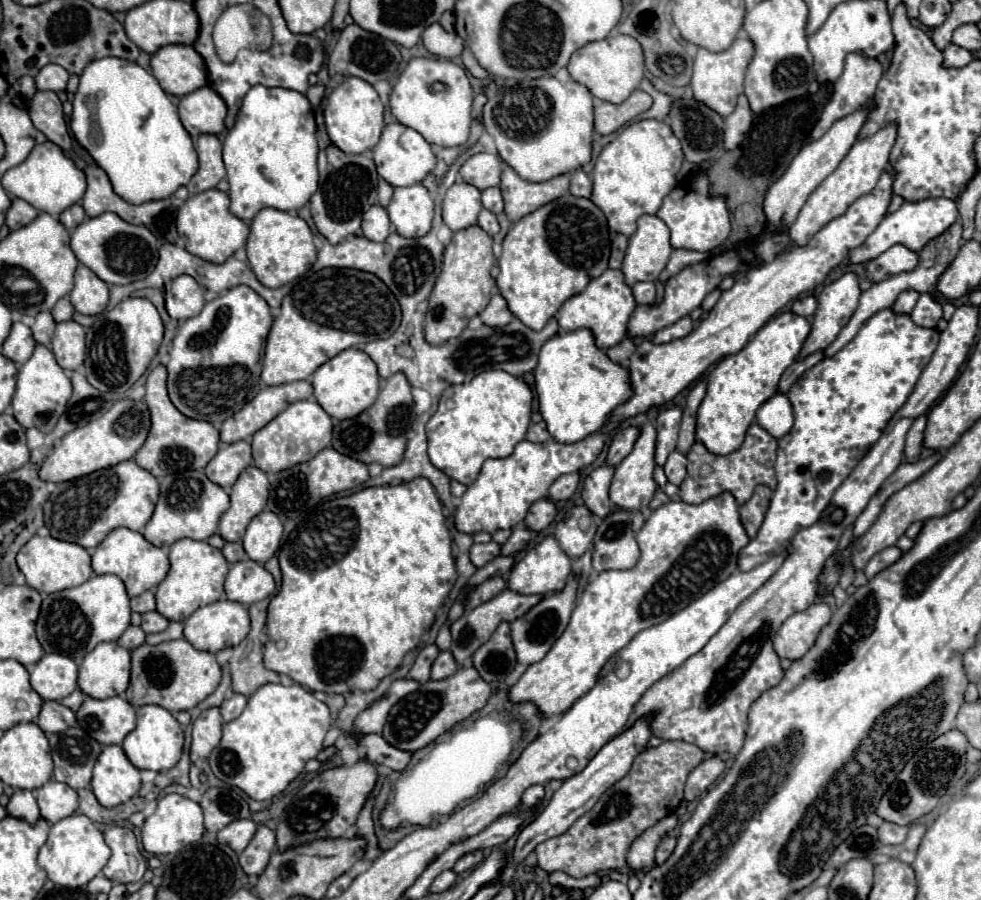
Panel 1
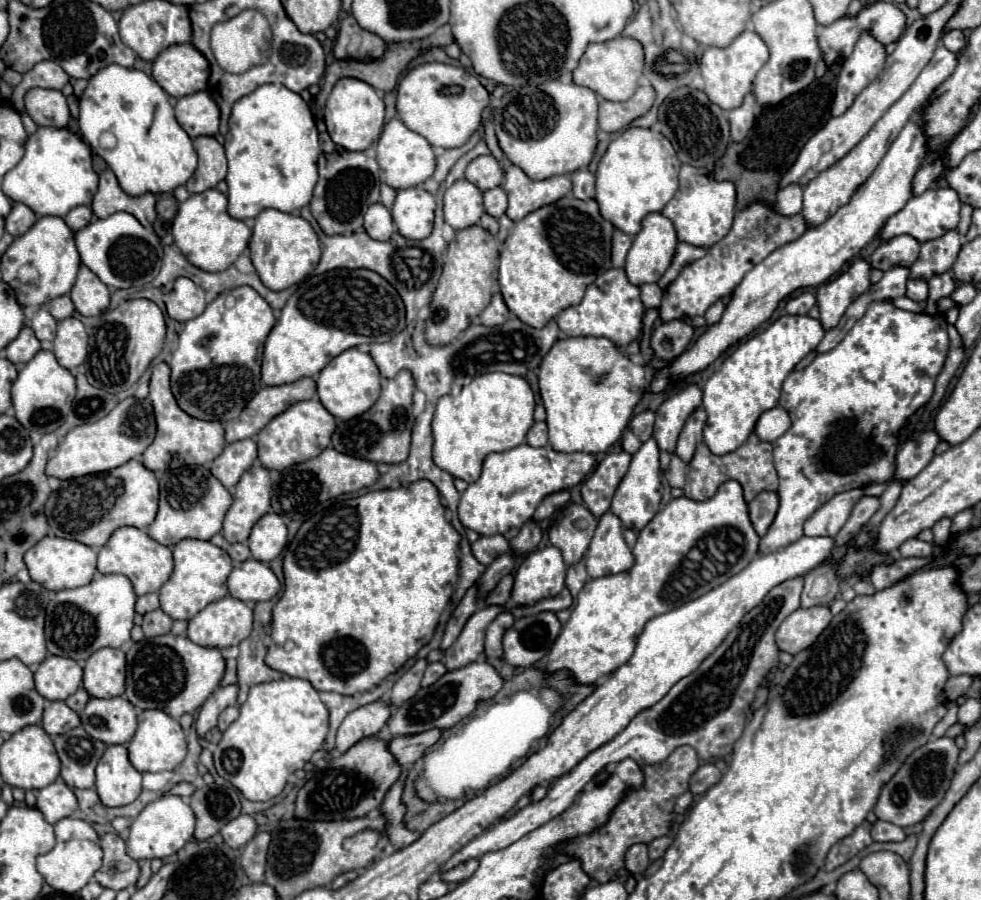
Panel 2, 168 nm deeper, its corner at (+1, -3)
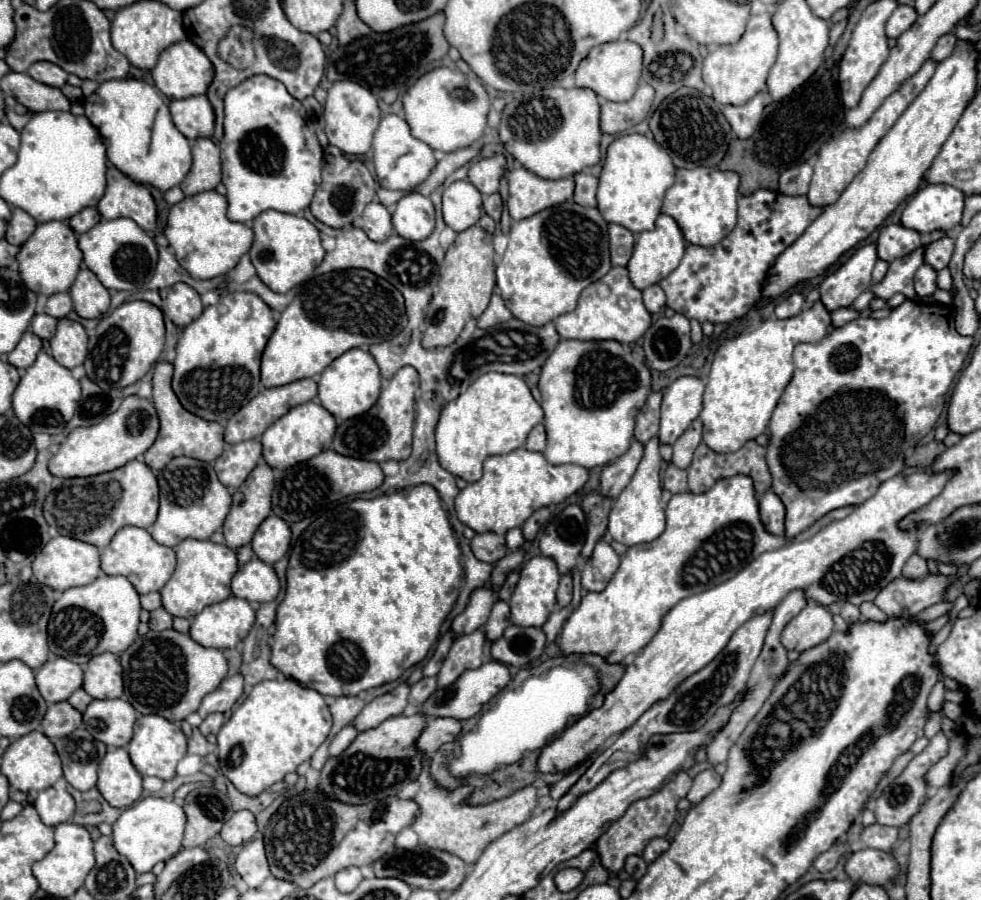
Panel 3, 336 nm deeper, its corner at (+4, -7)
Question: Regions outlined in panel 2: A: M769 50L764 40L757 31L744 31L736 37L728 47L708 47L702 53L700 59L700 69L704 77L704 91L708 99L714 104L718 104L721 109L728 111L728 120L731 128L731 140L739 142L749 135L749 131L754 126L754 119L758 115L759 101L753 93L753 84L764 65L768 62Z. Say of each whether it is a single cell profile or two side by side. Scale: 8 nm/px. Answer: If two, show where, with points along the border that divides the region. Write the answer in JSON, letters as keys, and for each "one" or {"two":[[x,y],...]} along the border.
{"A":{"two":[[752,92],[749,92],[738,106],[728,111]]}}

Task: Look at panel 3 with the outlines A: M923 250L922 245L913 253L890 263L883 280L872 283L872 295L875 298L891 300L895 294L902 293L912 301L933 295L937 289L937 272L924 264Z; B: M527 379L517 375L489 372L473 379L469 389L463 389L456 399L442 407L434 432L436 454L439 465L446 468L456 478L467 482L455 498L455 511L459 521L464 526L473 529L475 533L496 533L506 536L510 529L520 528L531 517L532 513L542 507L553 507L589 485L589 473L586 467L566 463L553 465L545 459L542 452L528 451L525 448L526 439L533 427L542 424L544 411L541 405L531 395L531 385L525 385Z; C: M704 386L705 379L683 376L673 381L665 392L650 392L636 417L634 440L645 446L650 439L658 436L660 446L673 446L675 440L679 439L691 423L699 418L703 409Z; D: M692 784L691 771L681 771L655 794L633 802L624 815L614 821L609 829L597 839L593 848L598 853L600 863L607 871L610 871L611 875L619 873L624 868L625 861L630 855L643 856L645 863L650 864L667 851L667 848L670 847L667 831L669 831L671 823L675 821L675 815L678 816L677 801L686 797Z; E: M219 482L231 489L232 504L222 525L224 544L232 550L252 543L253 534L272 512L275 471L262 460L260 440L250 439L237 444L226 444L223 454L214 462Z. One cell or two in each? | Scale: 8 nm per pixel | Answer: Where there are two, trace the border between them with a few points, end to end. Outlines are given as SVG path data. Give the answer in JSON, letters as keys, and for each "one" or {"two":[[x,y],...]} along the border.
{"A":{"two":[[923,264],[916,269],[913,278],[914,292],[919,298]]},"B":{"two":[[524,446],[519,446],[504,454],[489,456],[482,463],[480,477],[467,484]]},"C":{"two":[[662,392],[661,406],[659,408],[658,435]]},"D":{"two":[[667,837],[653,838],[644,847],[642,855]]},"E":{"two":[[261,459],[244,480],[238,486],[231,489]]}}

